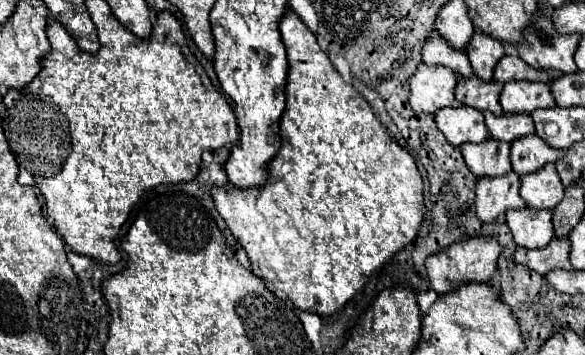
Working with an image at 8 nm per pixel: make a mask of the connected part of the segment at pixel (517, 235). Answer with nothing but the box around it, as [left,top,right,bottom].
[506,210,554,250]

